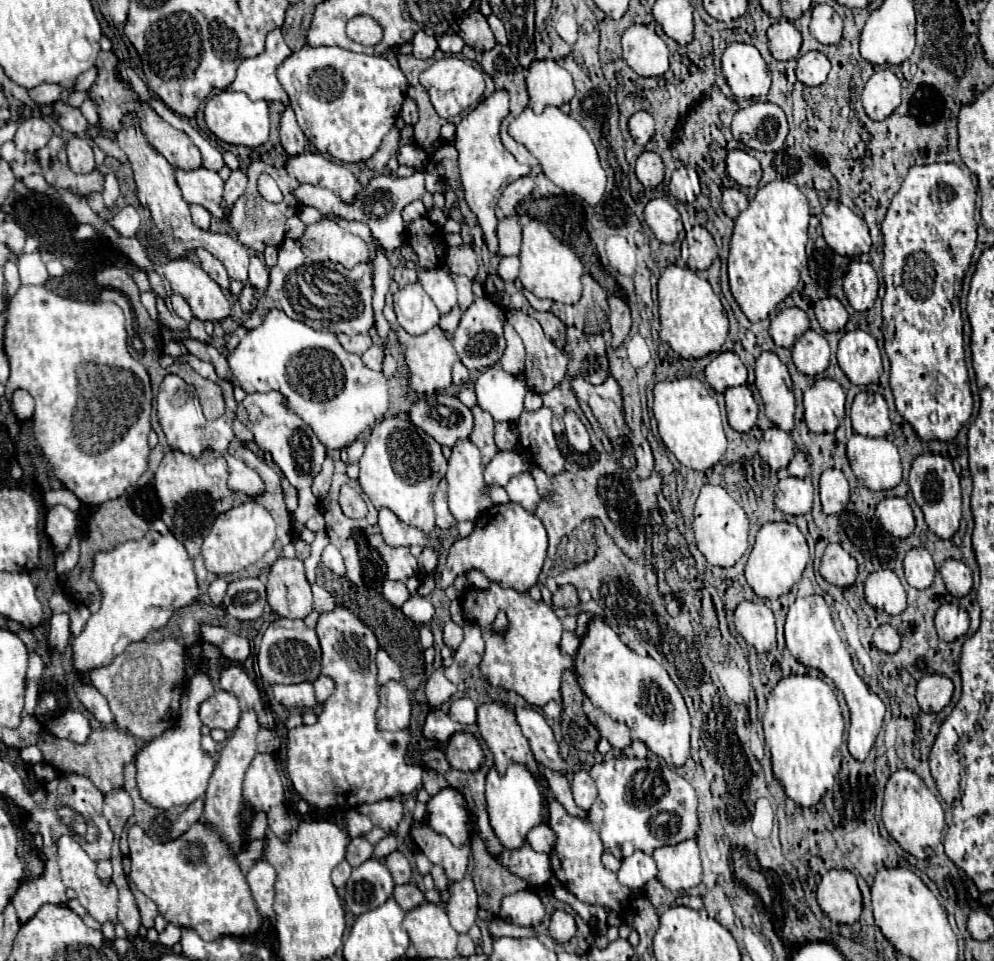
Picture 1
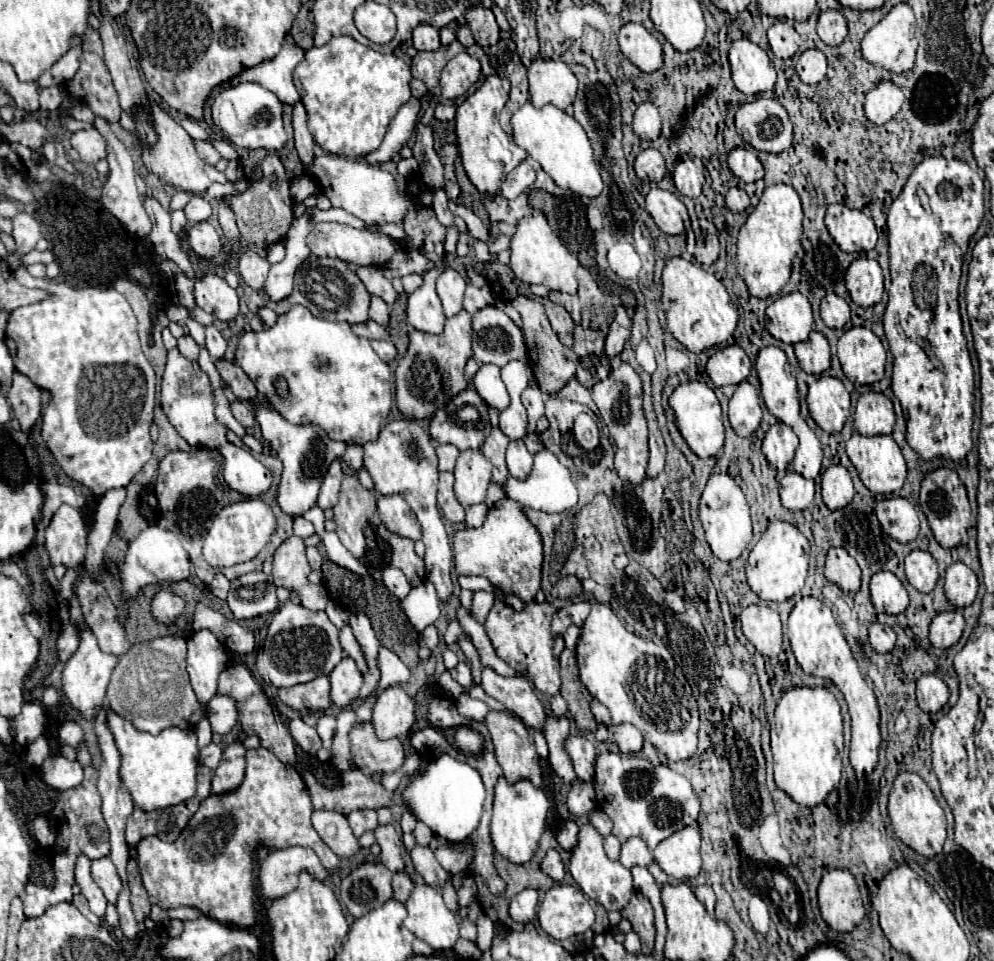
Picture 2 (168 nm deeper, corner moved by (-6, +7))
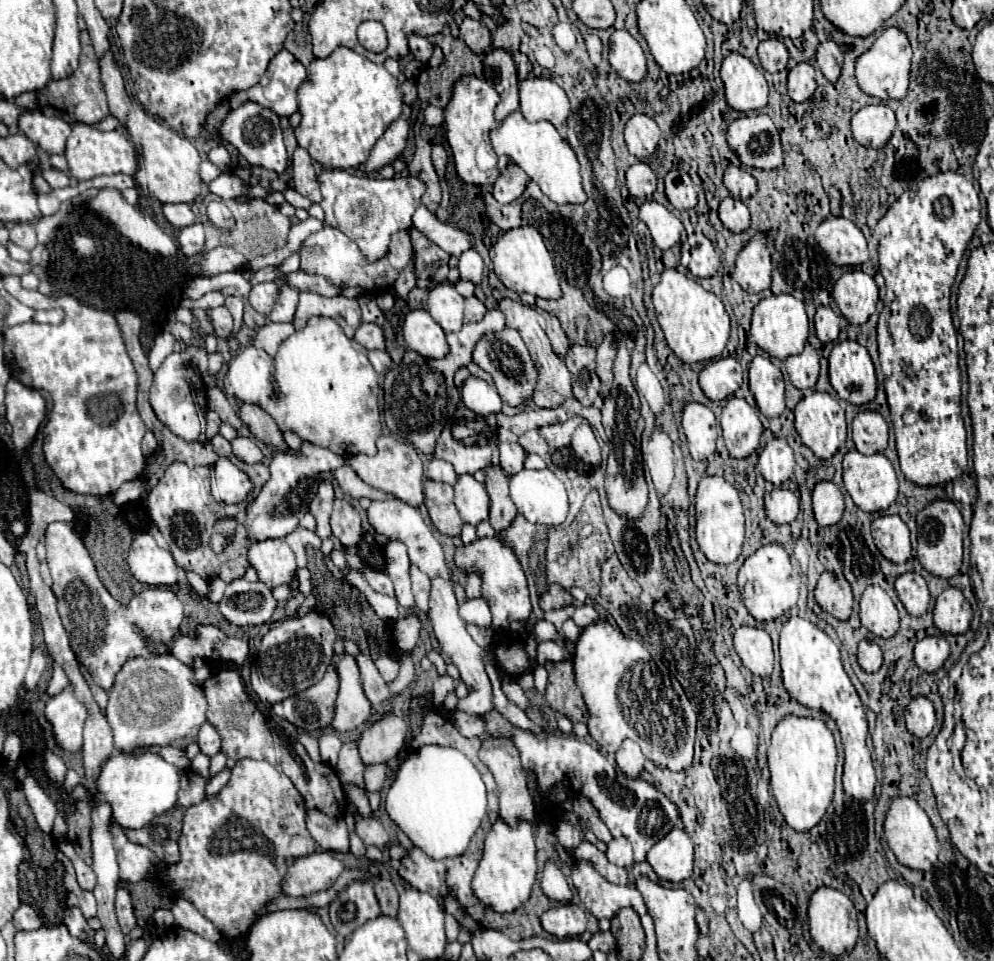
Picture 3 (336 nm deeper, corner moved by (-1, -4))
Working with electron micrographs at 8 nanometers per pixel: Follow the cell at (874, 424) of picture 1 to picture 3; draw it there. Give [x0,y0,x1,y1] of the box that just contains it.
[852,411,888,453]

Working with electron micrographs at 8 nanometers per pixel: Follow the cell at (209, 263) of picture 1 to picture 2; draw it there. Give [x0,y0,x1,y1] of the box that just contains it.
[189,222,221,258]

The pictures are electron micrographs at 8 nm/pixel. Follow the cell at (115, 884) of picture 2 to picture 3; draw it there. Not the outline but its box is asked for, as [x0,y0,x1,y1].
[68,851,96,891]

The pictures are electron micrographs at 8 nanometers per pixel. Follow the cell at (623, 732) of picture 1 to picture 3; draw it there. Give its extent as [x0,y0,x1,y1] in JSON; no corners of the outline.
[616,739,644,777]

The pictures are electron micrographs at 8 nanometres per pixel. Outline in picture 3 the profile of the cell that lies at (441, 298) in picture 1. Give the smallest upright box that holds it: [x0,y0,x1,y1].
[426,281,464,331]

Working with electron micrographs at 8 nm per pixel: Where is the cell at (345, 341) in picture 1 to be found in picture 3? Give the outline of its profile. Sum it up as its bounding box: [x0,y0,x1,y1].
[354,323,384,349]

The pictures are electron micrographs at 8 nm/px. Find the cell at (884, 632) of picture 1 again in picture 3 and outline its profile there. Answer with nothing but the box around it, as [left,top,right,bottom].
[858,641,882,673]

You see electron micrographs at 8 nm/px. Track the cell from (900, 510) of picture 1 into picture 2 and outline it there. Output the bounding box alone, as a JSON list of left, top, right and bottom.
[875,498,919,544]

